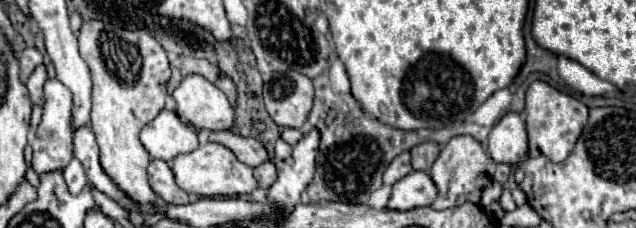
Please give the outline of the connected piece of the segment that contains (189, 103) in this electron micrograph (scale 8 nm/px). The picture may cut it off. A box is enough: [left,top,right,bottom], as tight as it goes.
[171,73,235,131]

